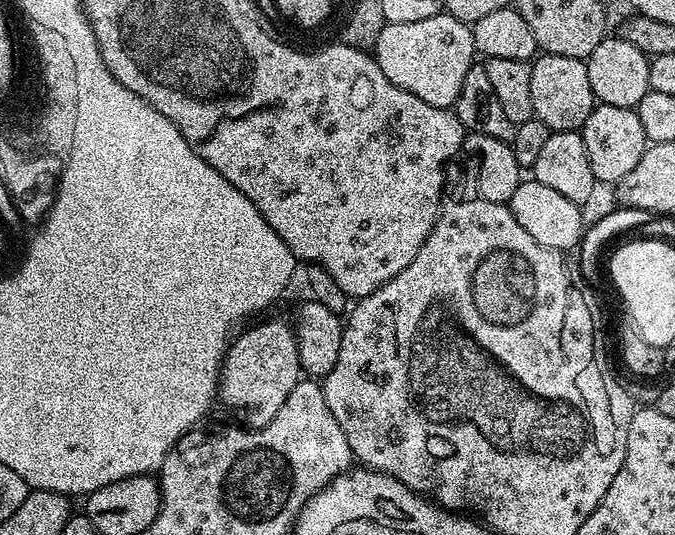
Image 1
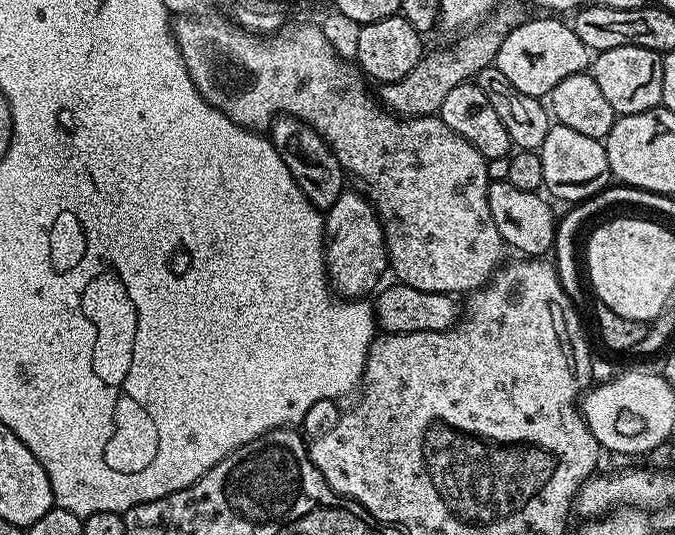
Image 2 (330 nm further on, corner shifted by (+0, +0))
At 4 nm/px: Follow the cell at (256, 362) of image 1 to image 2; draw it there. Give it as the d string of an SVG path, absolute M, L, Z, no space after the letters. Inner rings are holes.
M345 190L342 192L341 196L338 198L336 202L332 206L328 208L326 211L326 215L324 216L324 261L326 262L326 266L328 267L328 279L335 291L339 293L341 297L344 298L364 298L369 294L375 293L377 289L381 287L382 281L380 279L383 278L384 272L389 271L390 265L388 262L388 247L386 246L386 242L384 241L384 226L380 222L380 216L376 213L375 208L373 208L371 202L367 200L364 196L361 196L359 192L355 190Z

